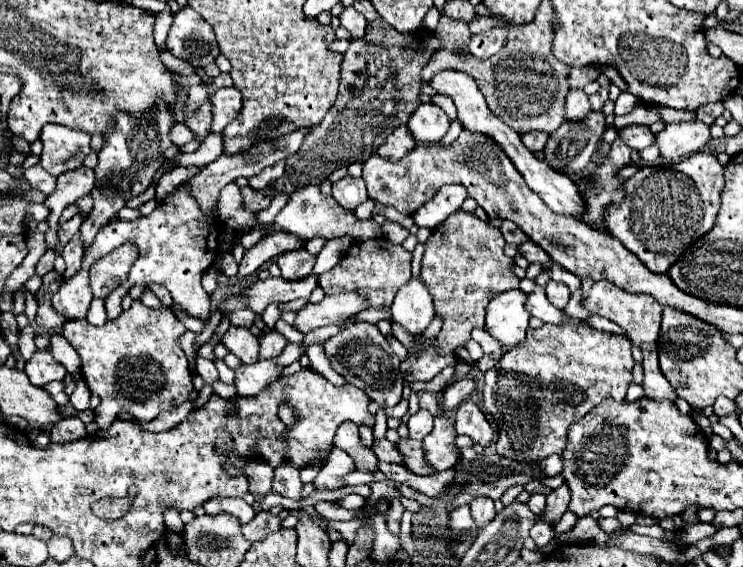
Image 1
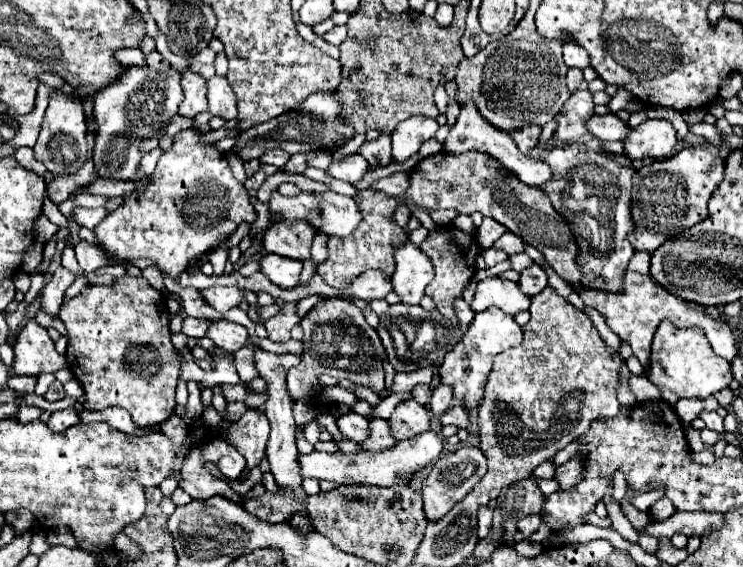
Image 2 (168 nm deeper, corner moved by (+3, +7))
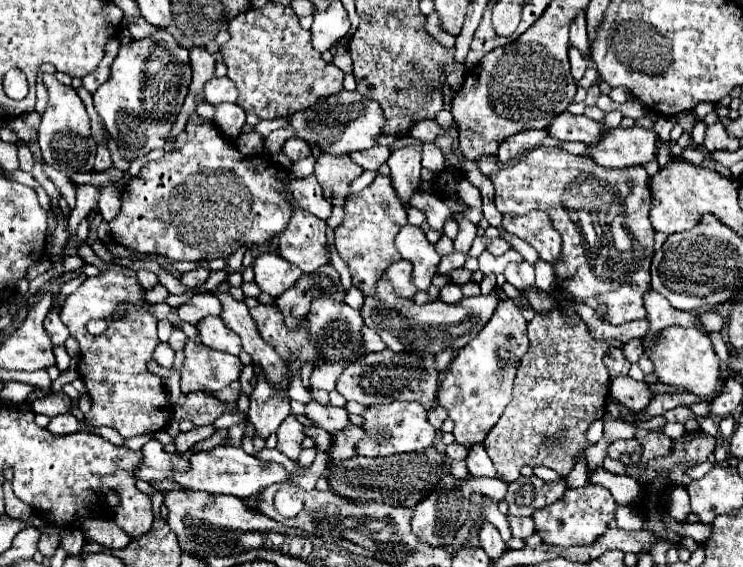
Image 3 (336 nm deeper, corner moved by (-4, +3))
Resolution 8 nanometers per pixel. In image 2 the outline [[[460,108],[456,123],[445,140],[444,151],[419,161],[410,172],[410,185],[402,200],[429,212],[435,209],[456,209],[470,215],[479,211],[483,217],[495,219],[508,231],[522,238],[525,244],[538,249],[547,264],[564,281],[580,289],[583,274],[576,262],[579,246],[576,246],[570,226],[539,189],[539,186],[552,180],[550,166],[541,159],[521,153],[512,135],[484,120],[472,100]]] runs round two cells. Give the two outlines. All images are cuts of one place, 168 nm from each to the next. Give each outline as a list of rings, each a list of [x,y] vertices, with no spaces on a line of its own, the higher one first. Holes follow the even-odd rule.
[[[468,100],[467,104],[460,107],[461,111],[457,117],[456,123],[448,133],[448,138],[445,140],[445,153],[462,154],[469,151],[479,151],[479,153],[486,153],[489,157],[494,158],[505,170],[509,170],[511,174],[515,175],[525,185],[539,188],[539,186],[547,184],[548,180],[552,180],[552,170],[550,166],[541,161],[541,159],[533,159],[521,153],[516,147],[516,143],[512,140],[510,133],[505,133],[495,126],[490,125],[488,121],[484,120],[478,109],[476,109],[474,102]]]
[[[444,150],[419,162],[410,172],[410,185],[402,197],[403,201],[407,200],[429,212],[435,209],[456,209],[470,215],[479,211],[483,217],[495,219],[508,231],[522,238],[525,244],[538,249],[547,264],[564,281],[580,289],[583,274],[576,262],[579,246],[576,246],[570,226],[555,211],[541,189],[525,185],[494,158],[479,151],[452,154]]]

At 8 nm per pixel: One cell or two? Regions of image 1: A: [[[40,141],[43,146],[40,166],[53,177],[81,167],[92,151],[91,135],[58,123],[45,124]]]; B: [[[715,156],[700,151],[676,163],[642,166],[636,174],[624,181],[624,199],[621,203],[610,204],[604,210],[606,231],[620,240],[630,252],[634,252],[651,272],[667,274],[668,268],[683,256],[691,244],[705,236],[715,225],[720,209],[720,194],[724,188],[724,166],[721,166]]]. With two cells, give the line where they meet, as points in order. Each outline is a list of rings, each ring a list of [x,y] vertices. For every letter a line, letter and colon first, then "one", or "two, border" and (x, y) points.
A: one
B: one

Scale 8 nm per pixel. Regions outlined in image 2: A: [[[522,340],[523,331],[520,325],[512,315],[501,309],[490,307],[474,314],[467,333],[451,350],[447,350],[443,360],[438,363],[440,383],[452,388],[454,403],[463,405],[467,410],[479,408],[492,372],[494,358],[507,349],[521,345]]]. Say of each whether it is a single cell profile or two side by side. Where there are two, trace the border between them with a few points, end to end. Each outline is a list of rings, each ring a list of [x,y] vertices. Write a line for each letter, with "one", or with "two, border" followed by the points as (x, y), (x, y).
A: one

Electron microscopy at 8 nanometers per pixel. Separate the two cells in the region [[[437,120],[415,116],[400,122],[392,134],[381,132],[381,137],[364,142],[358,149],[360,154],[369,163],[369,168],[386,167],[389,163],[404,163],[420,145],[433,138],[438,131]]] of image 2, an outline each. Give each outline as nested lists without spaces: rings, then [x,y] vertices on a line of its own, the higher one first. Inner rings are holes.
[[[415,116],[400,122],[391,134],[391,163],[404,163],[438,131],[437,120]]]
[[[381,132],[381,137],[364,142],[358,149],[360,154],[369,163],[369,168],[386,167],[391,162],[391,134]]]

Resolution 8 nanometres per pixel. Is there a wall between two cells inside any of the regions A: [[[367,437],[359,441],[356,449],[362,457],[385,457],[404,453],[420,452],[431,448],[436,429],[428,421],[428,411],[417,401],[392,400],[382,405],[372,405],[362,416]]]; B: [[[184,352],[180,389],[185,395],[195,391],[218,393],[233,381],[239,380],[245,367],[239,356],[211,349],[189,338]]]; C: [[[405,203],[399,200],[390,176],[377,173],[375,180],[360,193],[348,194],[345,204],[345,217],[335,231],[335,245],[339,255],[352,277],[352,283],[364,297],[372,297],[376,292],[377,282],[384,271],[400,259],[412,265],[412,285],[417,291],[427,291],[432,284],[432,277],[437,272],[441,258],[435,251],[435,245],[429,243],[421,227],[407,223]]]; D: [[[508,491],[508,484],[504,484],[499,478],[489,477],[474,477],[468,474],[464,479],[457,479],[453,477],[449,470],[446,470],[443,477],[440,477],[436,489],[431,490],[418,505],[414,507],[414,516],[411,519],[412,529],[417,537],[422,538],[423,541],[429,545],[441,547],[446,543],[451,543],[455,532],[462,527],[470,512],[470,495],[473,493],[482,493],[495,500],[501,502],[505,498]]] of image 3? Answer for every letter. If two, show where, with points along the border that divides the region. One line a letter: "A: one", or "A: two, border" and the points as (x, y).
A: one
B: one
C: two, border (407, 224), (396, 233), (393, 242), (396, 250), (402, 257)
D: one

